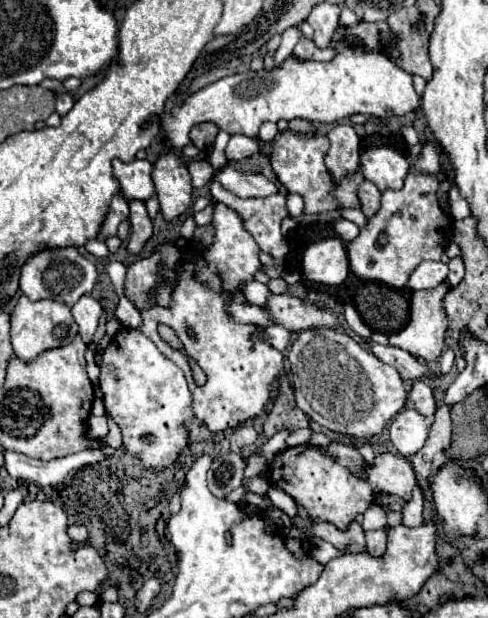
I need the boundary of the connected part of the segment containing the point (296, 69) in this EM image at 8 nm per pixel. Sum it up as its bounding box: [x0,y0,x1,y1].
[159,43,421,151]

